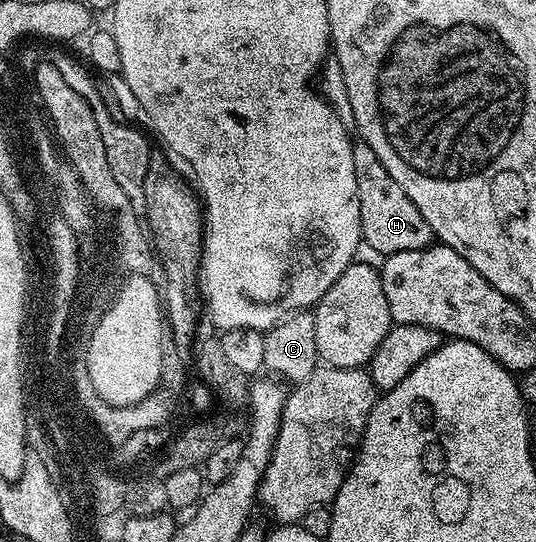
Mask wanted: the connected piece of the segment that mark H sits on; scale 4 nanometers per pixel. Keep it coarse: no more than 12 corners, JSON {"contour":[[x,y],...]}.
{"contour":[[353,147],[362,240],[426,249],[431,227],[372,147]]}

